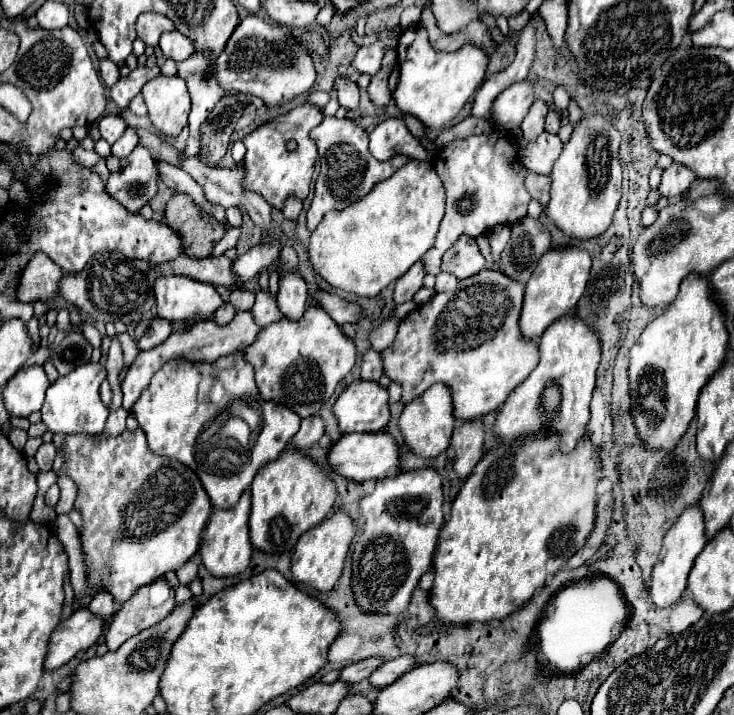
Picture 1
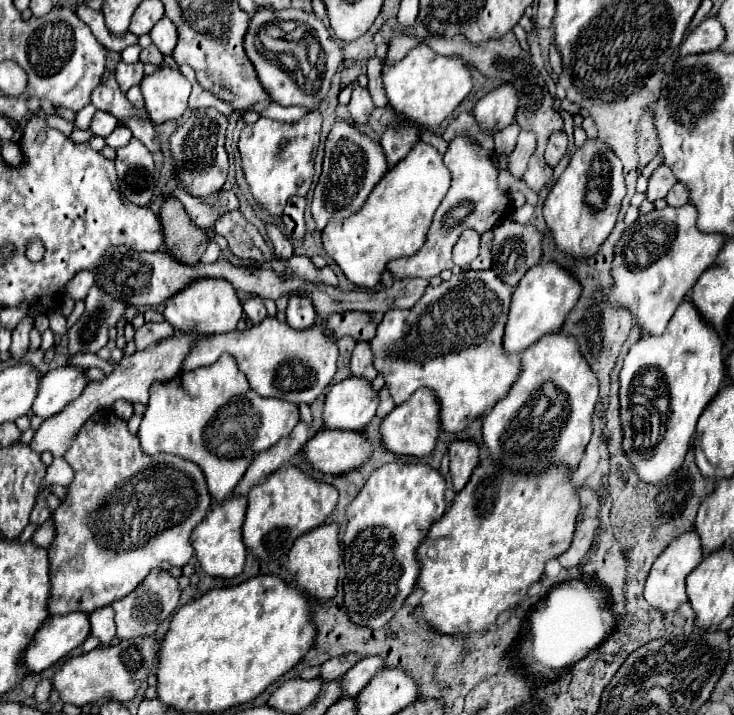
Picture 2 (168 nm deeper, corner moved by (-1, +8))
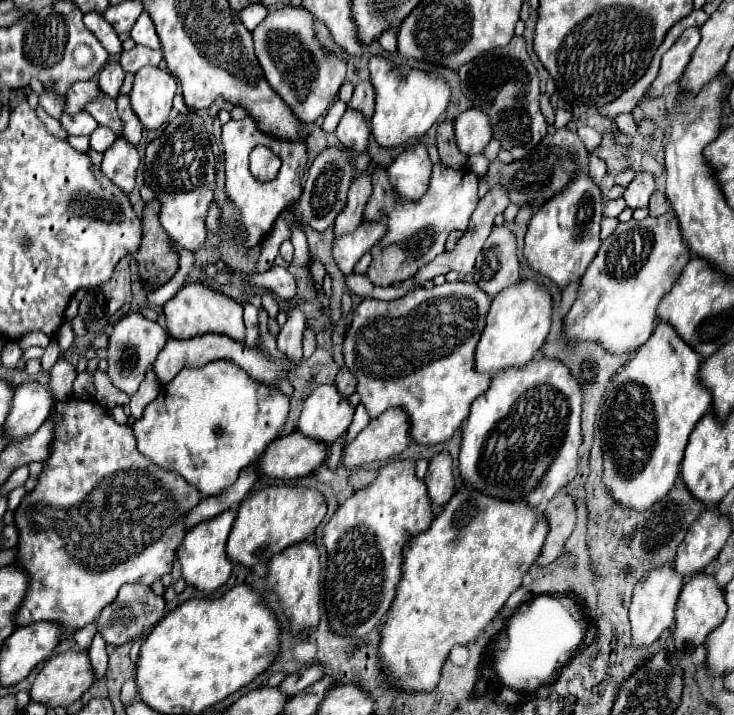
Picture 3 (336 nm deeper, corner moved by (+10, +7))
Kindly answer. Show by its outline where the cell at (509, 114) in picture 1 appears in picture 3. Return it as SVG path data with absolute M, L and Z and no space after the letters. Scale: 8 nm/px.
M469 109L455 119L455 143L461 153L477 155L491 141L489 117L481 109Z

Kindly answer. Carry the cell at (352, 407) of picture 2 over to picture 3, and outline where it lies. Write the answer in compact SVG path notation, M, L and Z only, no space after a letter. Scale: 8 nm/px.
M319 385L303 403L303 411L297 419L297 431L313 441L331 445L349 429L349 425L353 421L353 411L355 409L349 405L349 401L345 397L339 395L335 385Z

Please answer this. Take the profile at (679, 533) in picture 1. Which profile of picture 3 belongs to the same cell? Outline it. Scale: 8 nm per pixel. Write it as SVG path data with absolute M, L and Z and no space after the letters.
M663 565L661 569L649 571L635 587L633 601L629 609L631 619L631 631L633 631L633 647L649 647L653 645L671 625L673 625L673 613L683 587L683 577L673 569L673 565Z

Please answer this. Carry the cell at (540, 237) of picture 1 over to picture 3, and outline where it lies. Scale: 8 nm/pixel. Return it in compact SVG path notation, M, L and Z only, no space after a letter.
M507 225L493 227L485 241L483 251L477 255L473 281L489 297L495 297L505 287L519 281L519 261L517 261L515 235Z

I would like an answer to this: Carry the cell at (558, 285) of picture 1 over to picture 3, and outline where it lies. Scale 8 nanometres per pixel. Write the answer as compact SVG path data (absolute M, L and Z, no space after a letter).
M531 279L519 281L493 297L485 329L475 349L475 369L495 375L509 367L525 367L537 355L551 325L551 295Z

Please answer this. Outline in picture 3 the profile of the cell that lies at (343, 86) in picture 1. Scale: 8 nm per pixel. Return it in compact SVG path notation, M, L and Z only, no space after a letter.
M347 109L339 127L337 127L337 131L335 131L335 135L345 149L351 149L351 151L361 155L361 153L367 151L371 129L365 123L365 119L361 117L361 113L357 113L353 109Z

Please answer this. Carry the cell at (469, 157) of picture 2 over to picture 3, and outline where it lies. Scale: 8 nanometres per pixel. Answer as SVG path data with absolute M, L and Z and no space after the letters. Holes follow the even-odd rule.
M443 163L433 165L429 189L419 201L409 201L409 199L397 195L397 191L389 183L385 165L379 165L379 169L373 167L371 183L373 183L373 191L371 191L371 197L365 205L363 221L381 221L381 223L385 223L387 231L381 237L381 241L371 249L373 261L367 269L367 277L371 279L373 285L381 285L381 287L387 287L389 283L393 285L397 281L399 283L405 281L407 277L415 275L423 265L427 265L437 255L441 255L445 251L447 235L453 229L459 229L459 231L467 229L469 217L471 217L471 213L473 213L473 209L477 207L477 201L479 201L479 195L477 195L479 177L471 171L467 171L467 169L455 171L455 169L451 169ZM387 245L399 245L405 253L405 261L391 275L381 269L383 247L387 247Z

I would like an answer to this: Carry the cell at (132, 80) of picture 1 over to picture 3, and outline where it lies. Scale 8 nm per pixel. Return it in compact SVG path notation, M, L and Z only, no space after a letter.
M107 63L103 67L103 71L99 73L99 89L111 97L117 97L123 79L125 79L125 71L121 69L121 65L119 63Z

